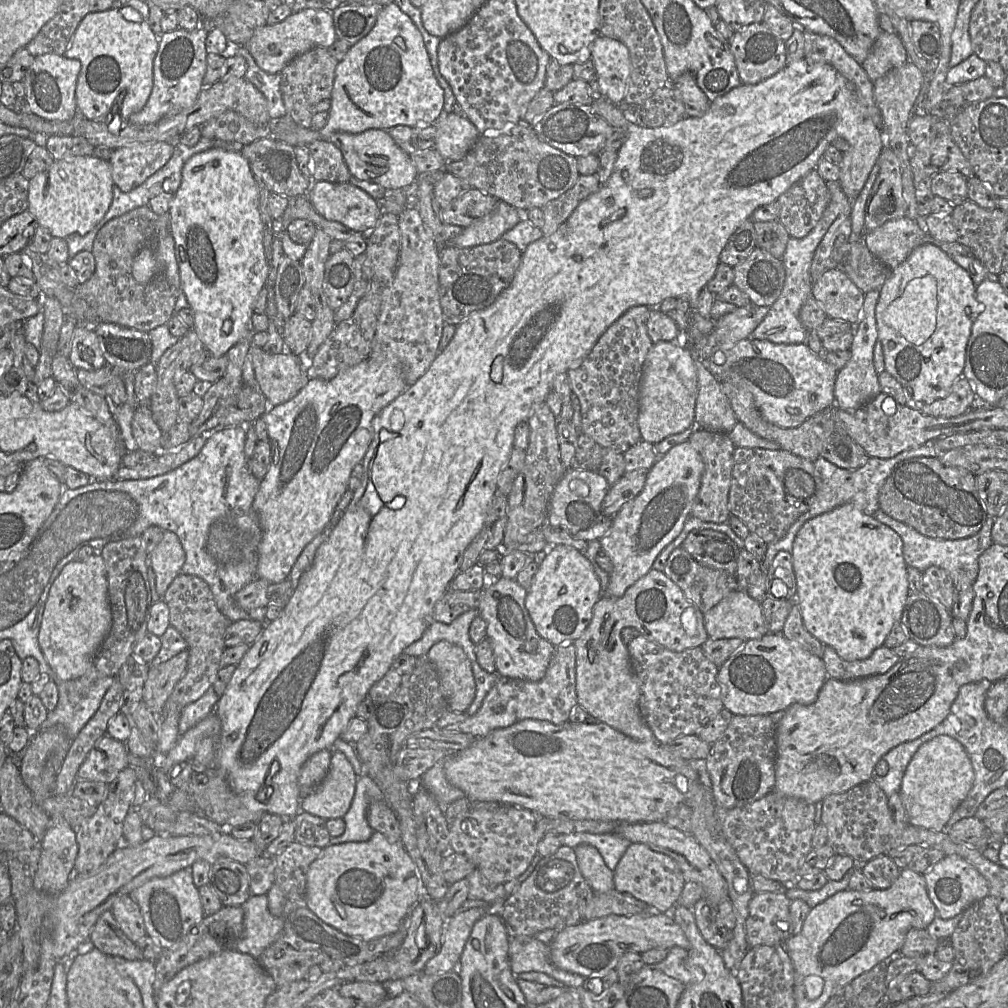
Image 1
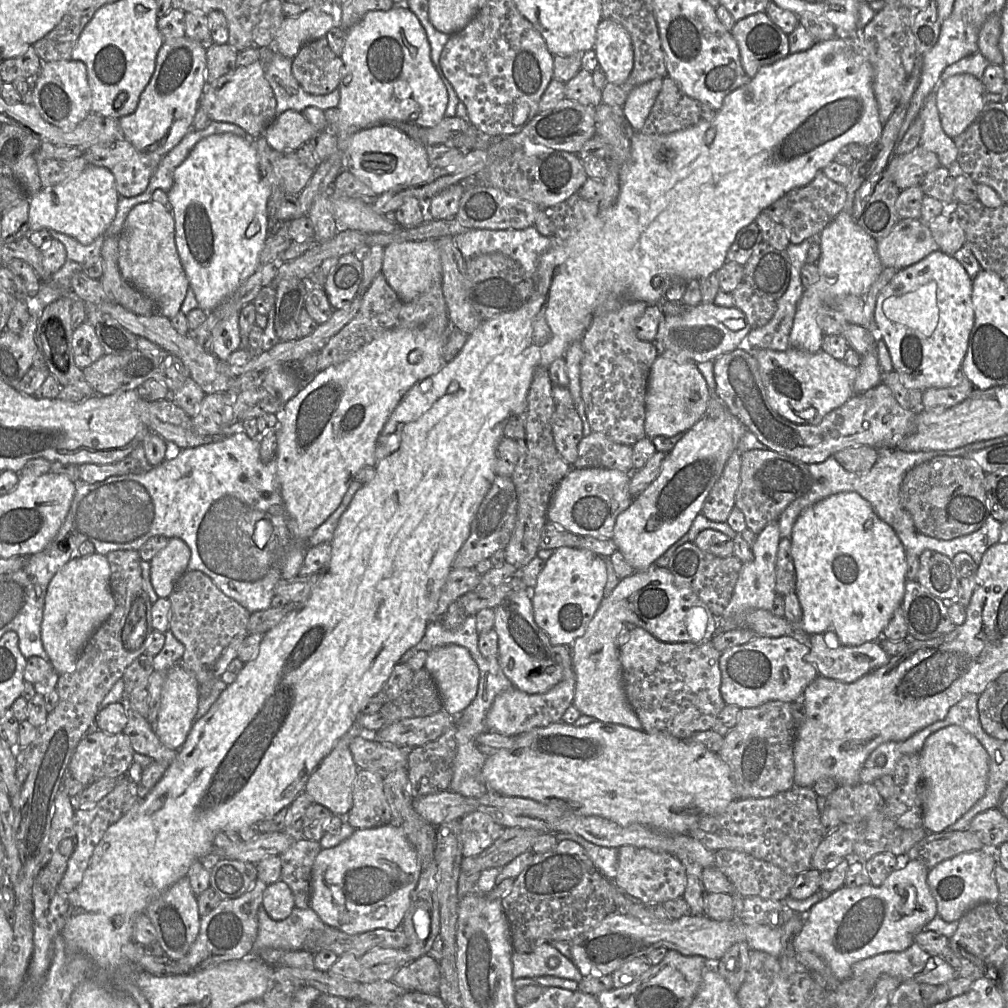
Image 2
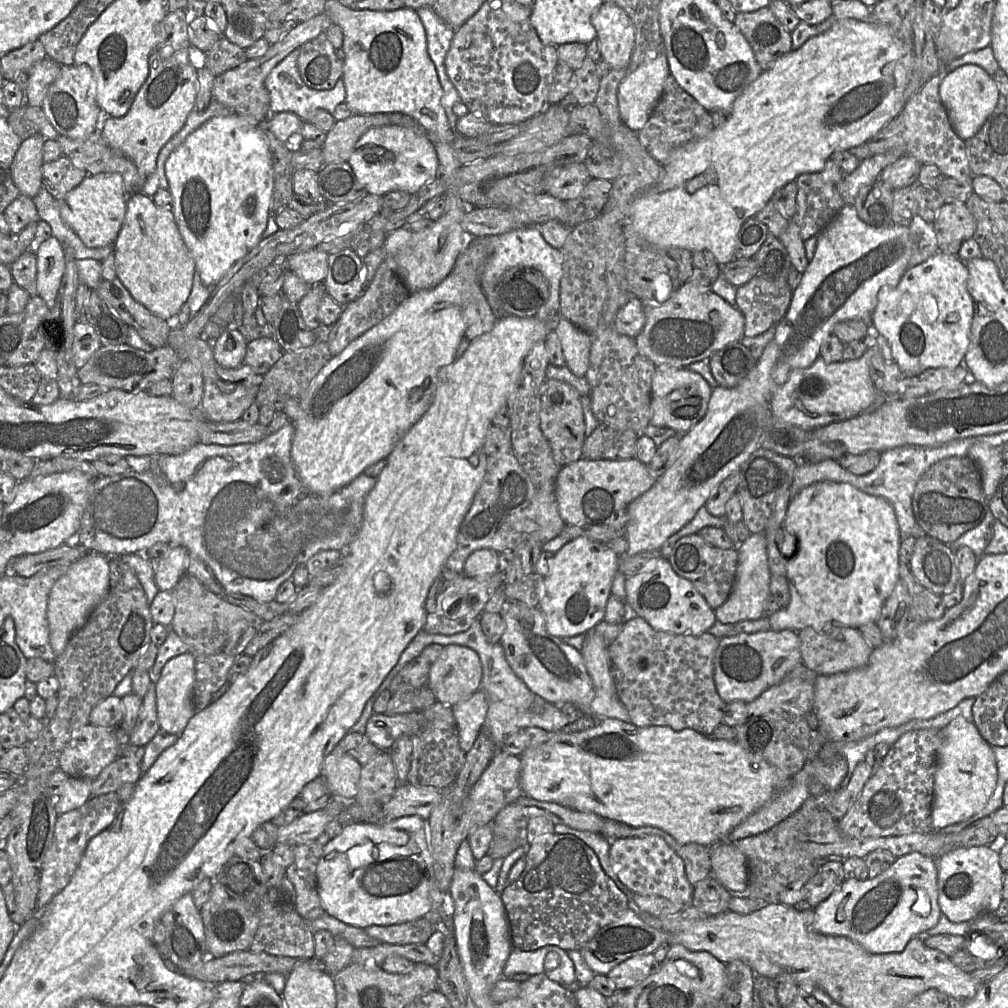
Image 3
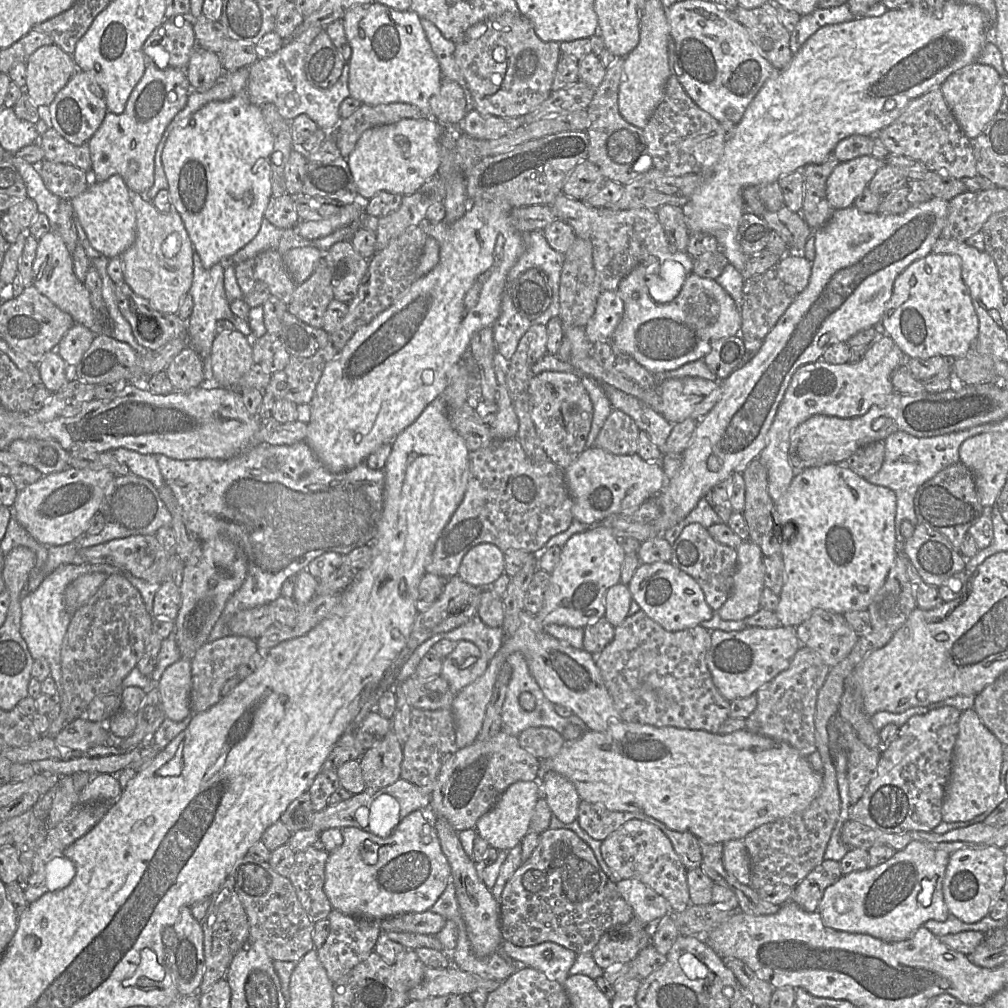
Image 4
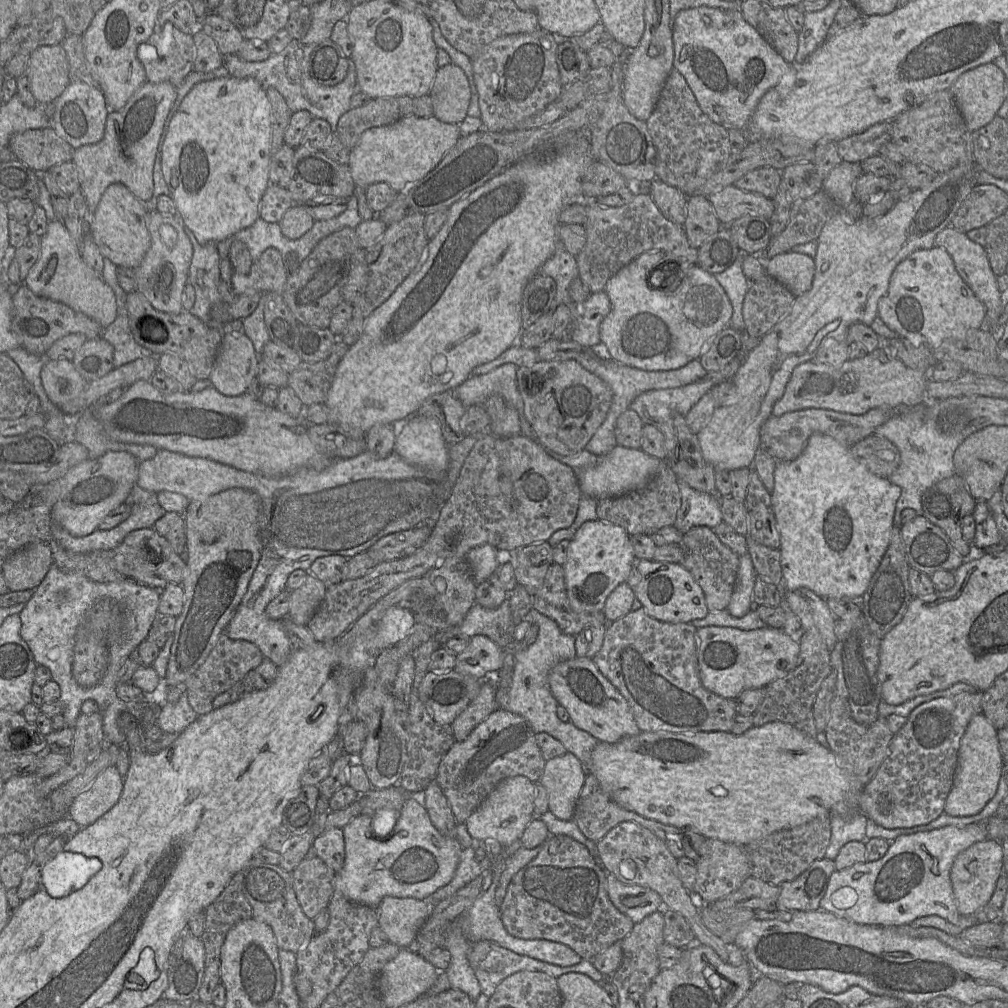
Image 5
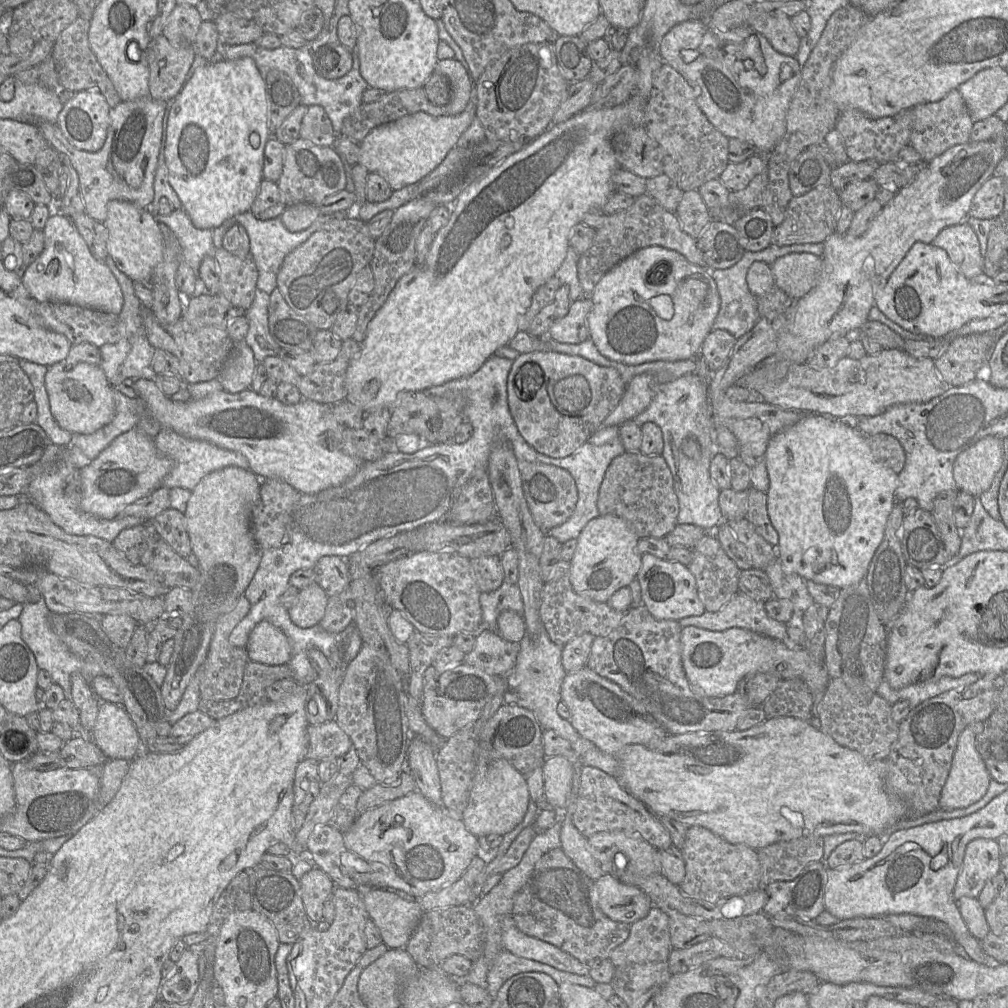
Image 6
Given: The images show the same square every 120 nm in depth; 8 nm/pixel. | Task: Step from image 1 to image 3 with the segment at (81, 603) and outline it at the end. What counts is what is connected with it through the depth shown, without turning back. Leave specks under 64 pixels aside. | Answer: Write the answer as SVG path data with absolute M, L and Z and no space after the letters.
M88 552L71 563L64 575L52 586L47 605L50 645L59 656L72 637L87 621L94 608L107 596L110 587L110 558Z

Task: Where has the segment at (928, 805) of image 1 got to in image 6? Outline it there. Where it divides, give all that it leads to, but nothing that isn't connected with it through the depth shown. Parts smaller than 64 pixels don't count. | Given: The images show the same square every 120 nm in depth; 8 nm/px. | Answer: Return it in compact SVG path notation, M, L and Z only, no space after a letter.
M975 722L959 735L950 772L941 793L939 808L945 811L967 808L979 801L987 792L992 778L976 748L976 737L983 732L984 728L985 722Z

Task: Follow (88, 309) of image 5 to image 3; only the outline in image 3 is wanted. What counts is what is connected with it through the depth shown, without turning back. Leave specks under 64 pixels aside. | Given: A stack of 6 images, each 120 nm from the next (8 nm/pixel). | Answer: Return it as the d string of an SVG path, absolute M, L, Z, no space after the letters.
M54 236L32 247L37 258L37 293L51 309L66 268L65 251Z

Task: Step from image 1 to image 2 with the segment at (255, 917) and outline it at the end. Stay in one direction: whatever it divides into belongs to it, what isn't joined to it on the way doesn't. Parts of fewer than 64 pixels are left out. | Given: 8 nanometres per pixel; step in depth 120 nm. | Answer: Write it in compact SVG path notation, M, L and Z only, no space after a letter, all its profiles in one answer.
M261 905L258 909L257 937L250 954L257 954L265 948L301 950L312 931L325 927L326 924L310 907L300 909L295 906L286 919L275 921Z

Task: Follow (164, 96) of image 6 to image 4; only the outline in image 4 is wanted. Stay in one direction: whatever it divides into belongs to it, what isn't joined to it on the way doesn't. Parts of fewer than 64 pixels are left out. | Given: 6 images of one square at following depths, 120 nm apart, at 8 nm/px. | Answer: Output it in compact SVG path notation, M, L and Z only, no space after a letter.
M164 20L161 26L158 26L157 36L161 33L164 34L161 47L169 53L169 67L186 69L196 48L192 21Z

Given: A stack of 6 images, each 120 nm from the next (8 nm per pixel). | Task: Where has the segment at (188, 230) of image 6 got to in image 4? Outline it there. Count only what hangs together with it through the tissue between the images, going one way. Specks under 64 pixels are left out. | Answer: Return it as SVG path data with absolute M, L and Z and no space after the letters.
M197 252L193 253L193 281L189 291L193 299L192 314L187 321L188 346L193 348L198 355L204 359L209 358L214 339L217 336L216 323L219 320L230 321L236 331L245 335L250 341L253 341L253 335L248 322L236 316L230 309L230 304L226 298L224 288L224 270L226 261L221 261L211 268L205 268L202 265Z

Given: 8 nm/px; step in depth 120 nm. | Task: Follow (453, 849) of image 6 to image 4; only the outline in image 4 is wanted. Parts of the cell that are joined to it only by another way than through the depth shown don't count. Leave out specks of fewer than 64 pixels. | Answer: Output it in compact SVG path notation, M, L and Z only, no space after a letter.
M431 809L415 810L386 838L357 827L342 828L343 843L328 854L324 892L333 909L371 920L429 911L452 879L433 825Z

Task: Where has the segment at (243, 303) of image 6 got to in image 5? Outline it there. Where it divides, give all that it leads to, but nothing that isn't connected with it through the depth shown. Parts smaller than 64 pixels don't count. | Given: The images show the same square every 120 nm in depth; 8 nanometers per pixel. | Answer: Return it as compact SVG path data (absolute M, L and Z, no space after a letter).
M268 248L262 253L257 262L253 262L248 274L233 272L230 285L237 296L257 292L274 292L282 294L289 274L290 273L280 251L276 248Z

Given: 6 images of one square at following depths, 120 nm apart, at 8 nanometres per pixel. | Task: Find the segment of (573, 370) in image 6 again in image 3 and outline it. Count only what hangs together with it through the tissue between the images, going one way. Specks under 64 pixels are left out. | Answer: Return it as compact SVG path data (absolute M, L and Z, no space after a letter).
M547 379L541 387L540 401L540 428L549 442L556 463L563 467L582 458L586 436L579 392L568 383Z

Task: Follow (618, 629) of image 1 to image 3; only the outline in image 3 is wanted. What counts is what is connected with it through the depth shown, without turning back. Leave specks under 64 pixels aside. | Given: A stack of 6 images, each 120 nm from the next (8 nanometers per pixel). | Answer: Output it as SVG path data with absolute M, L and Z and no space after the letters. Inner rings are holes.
M668 559L650 560L637 574L626 578L625 603L653 628L677 635L701 635L716 622L715 610L688 579L678 575ZM594 630L587 632L581 654L594 687L589 715L597 719L613 718L630 722L628 711L617 695L608 647L603 637Z

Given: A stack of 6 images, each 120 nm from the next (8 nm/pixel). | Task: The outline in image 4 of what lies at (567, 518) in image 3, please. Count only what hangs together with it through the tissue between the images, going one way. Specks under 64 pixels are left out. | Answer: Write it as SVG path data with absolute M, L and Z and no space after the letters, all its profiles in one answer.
M586 448L578 459L564 469L575 520L598 523L615 514L632 514L644 502L658 495L667 477L661 462L647 462L638 453L616 455L602 448Z

